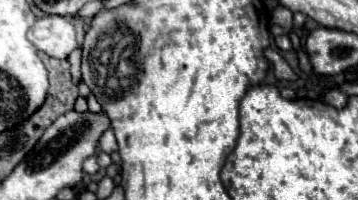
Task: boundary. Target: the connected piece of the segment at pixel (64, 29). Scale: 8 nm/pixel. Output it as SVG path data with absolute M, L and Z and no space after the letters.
M42 16L28 30L28 40L52 58L68 58L76 48L74 24L66 16Z

